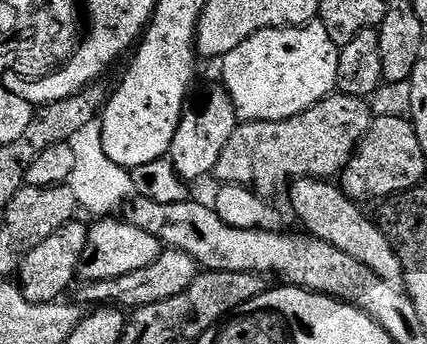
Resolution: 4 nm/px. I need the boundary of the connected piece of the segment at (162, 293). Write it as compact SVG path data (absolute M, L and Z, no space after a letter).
M163 248L162 253L148 267L140 267L140 271L128 271L128 275L120 275L116 279L100 279L87 281L76 298L77 304L86 307L121 306L123 310L133 311L140 307L148 307L148 303L164 303L164 299L172 299L172 295L180 295L198 277L200 266L198 262L179 249Z

